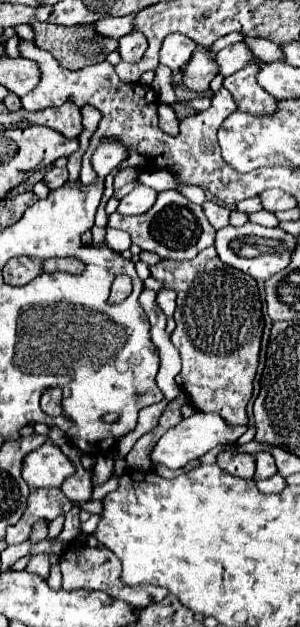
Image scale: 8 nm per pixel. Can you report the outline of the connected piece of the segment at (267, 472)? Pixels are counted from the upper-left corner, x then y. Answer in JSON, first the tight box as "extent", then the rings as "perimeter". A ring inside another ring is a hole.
{"extent":[255,452,277,479],"perimeter":[[[259,452],[259,455],[257,455],[257,473],[255,473],[255,479],[269,479],[275,473],[277,473],[277,467],[275,467],[273,455],[267,452]]]}

